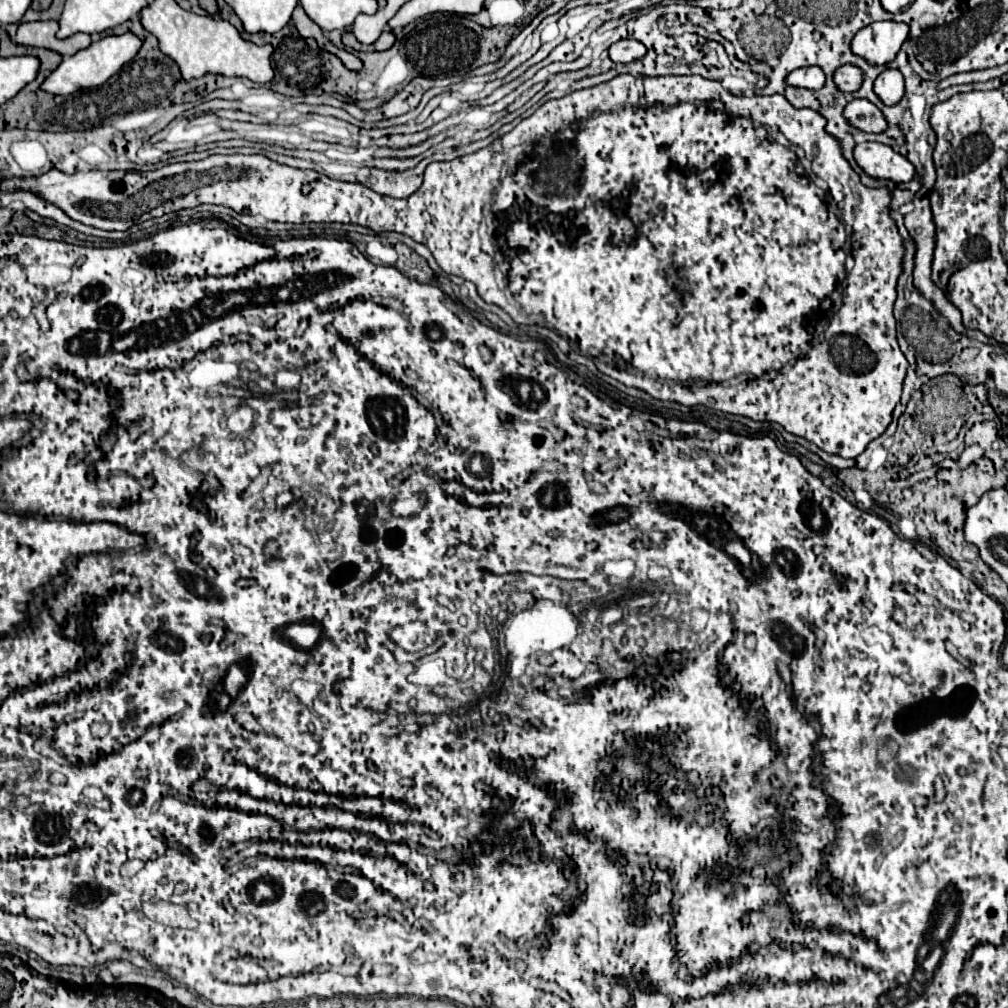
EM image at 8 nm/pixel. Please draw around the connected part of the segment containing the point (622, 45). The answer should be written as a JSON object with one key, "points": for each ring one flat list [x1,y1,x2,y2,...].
{"points":[[619,40,609,48,609,58,615,64,627,64,633,60,641,60,645,56,645,46,637,40]]}

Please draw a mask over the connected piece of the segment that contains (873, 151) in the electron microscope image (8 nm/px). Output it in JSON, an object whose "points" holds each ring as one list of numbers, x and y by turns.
{"points":[[861,142,853,148,855,162,875,180,893,180,895,184,909,182,915,176,913,164,889,146,879,142]]}

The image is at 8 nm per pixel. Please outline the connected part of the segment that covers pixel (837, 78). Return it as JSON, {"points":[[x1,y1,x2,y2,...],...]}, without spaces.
{"points":[[849,64,837,68,833,74,833,82,843,94,853,94,855,90,859,90,861,80,863,80,861,70,857,66,849,66]]}

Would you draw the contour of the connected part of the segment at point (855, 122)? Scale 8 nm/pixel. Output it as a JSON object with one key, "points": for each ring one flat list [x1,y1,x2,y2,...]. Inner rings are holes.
{"points":[[851,100,845,106,843,116,851,126,855,126,863,132,879,134,887,128,887,122,885,122,881,110,875,104,871,104,869,100]]}

